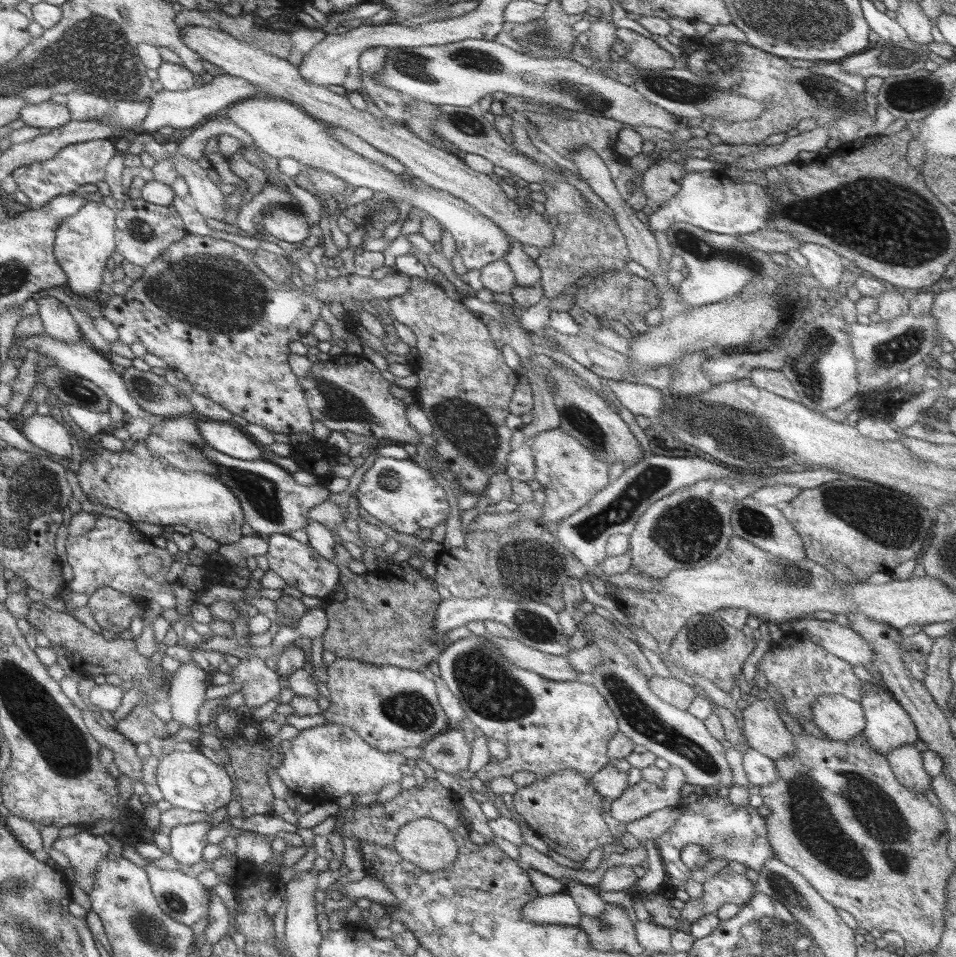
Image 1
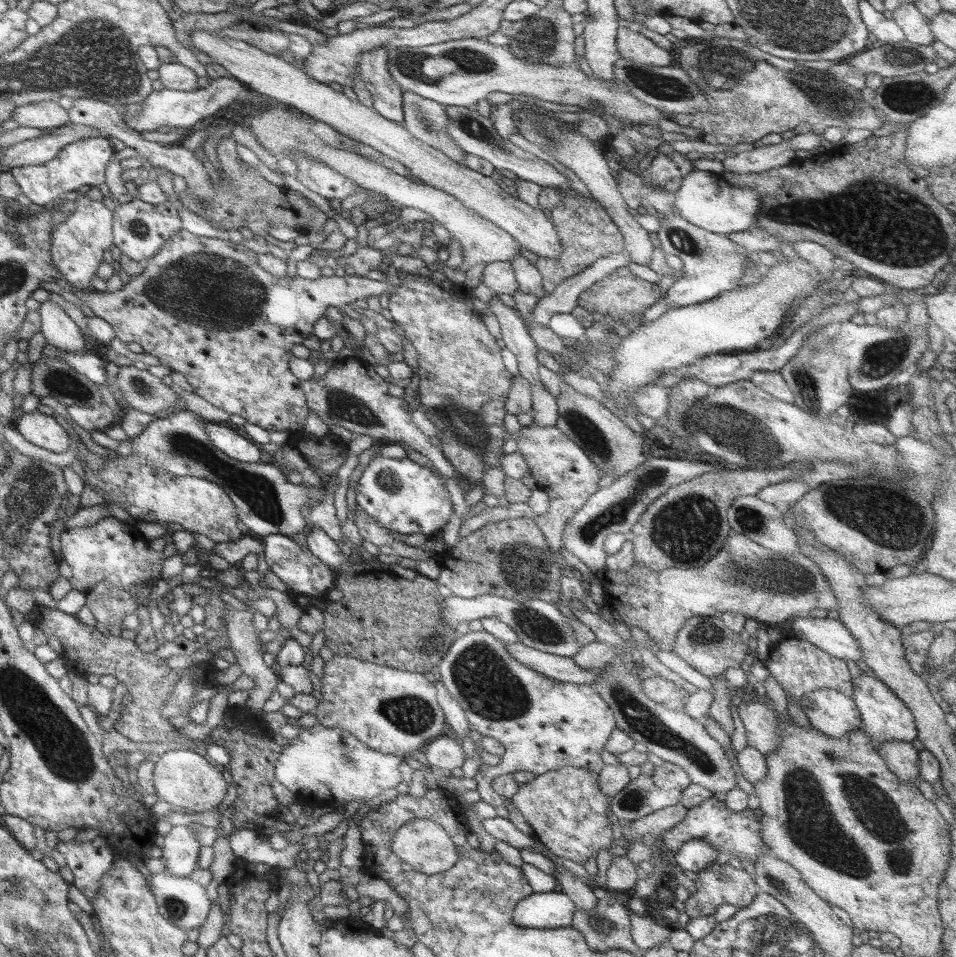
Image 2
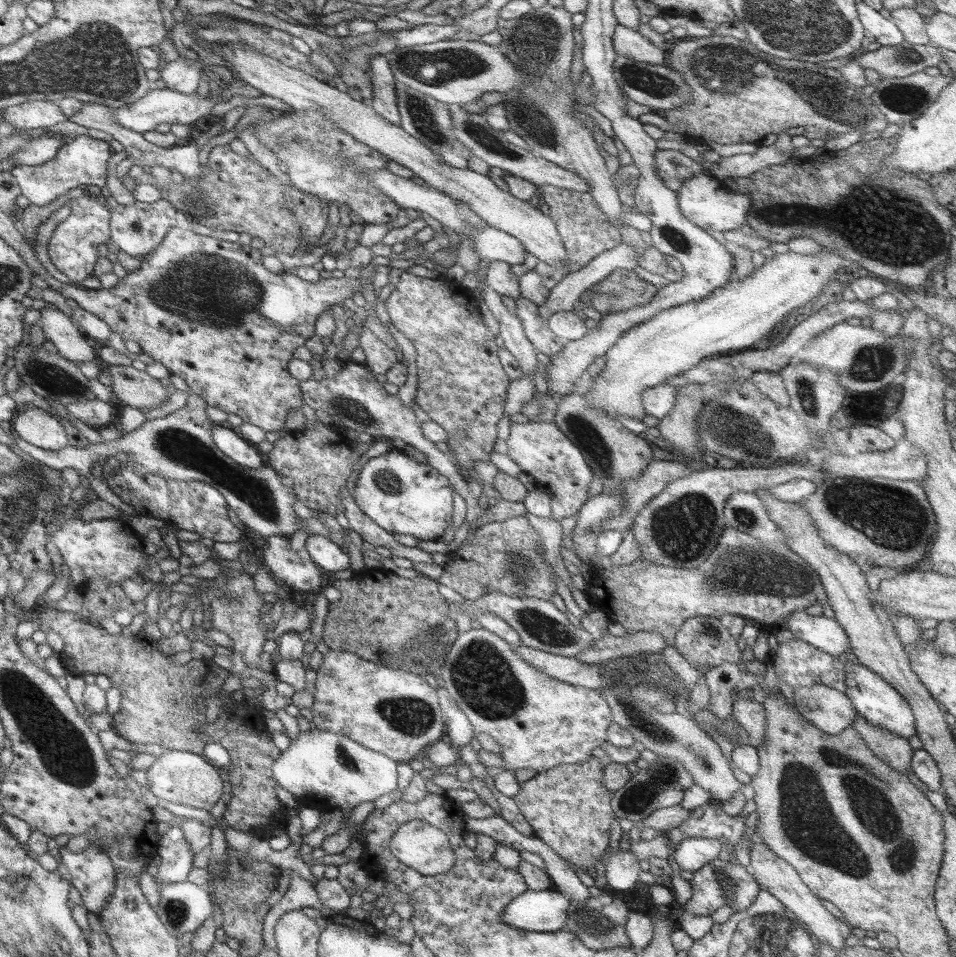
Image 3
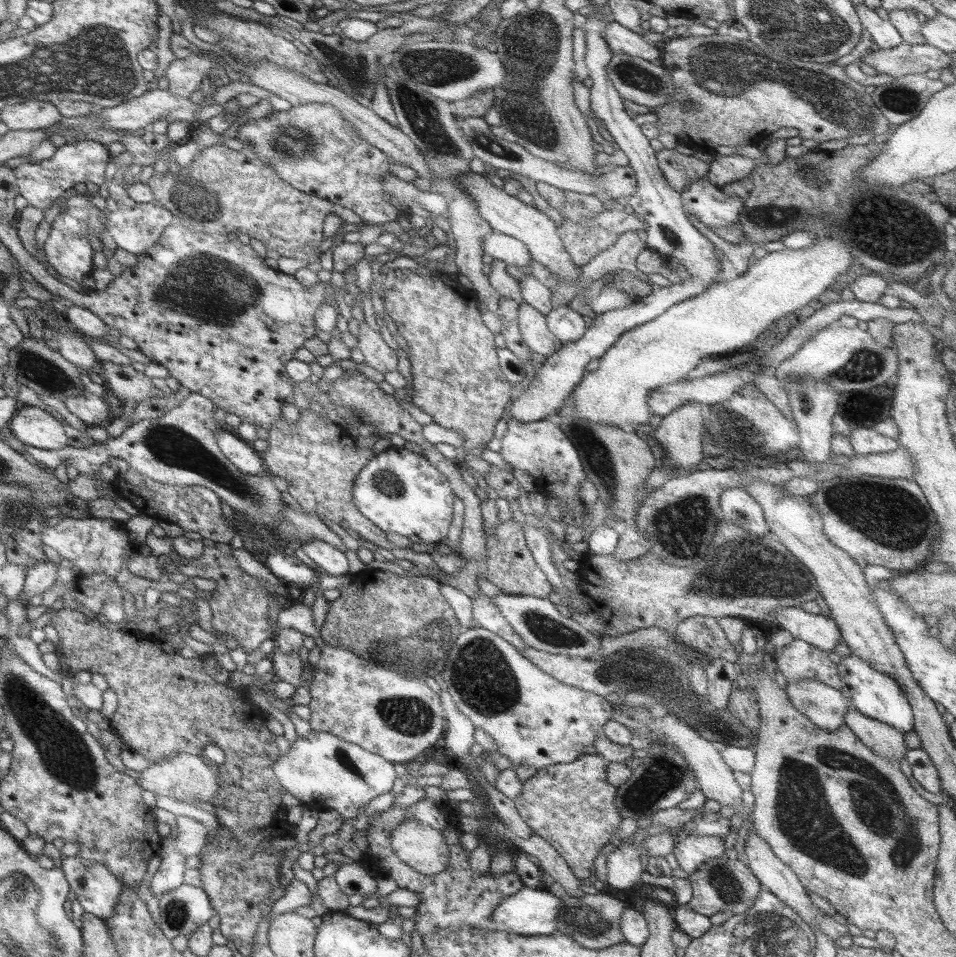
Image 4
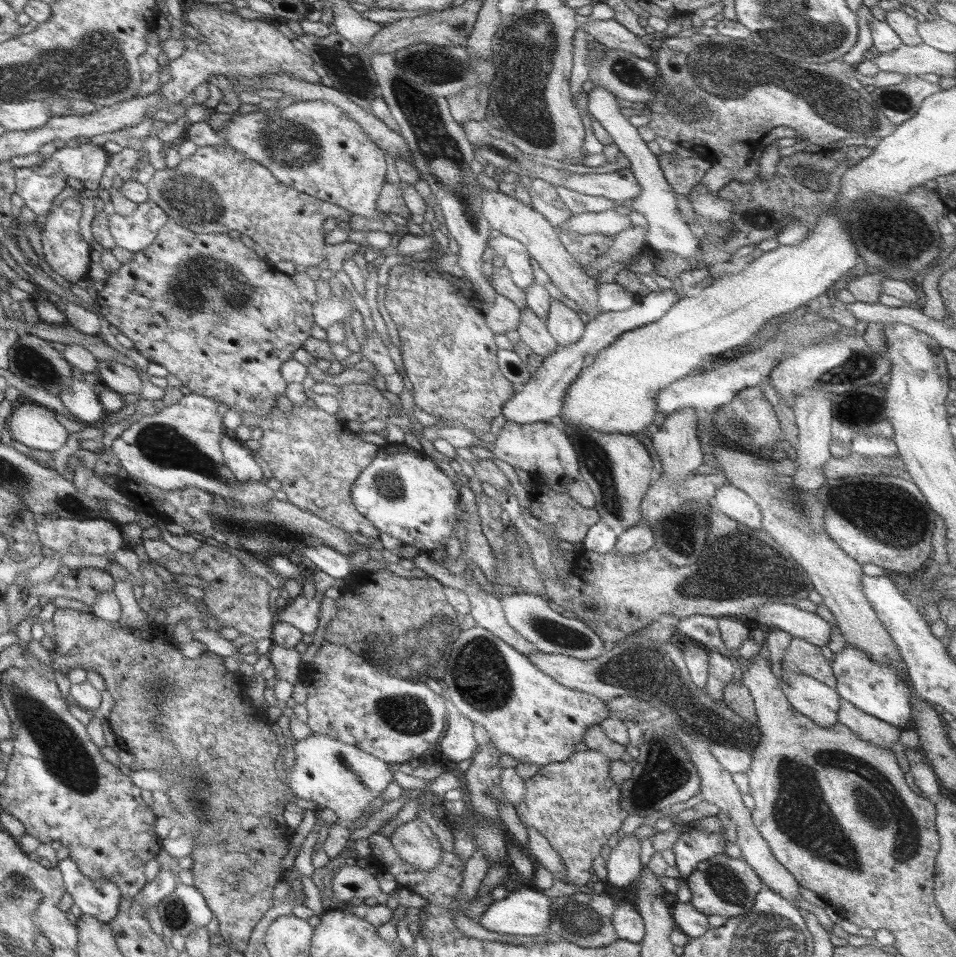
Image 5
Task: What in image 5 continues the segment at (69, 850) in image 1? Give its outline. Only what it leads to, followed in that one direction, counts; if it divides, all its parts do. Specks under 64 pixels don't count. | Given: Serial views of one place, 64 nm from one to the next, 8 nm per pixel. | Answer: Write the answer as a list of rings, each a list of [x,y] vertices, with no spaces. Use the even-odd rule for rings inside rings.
[[[61,860],[57,864],[57,870],[61,872],[65,892],[73,898],[73,904],[79,908],[81,914],[97,918],[99,922],[105,924],[109,924],[117,916],[121,894],[115,884],[89,882],[77,870],[77,864],[73,860]]]

